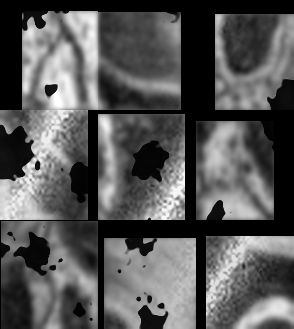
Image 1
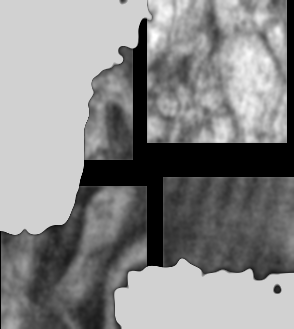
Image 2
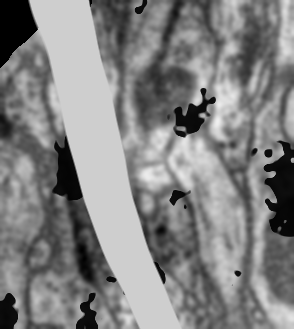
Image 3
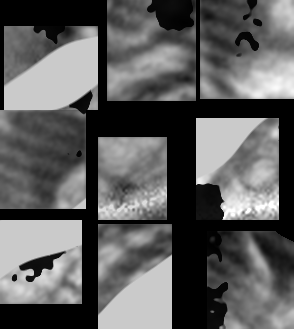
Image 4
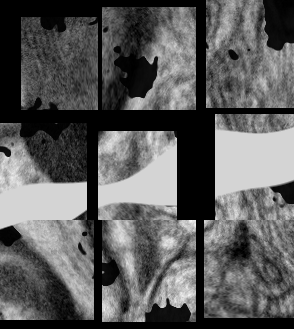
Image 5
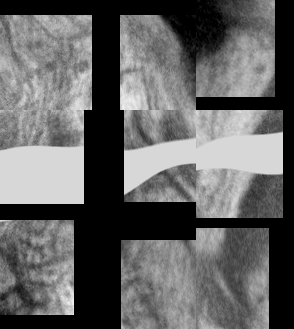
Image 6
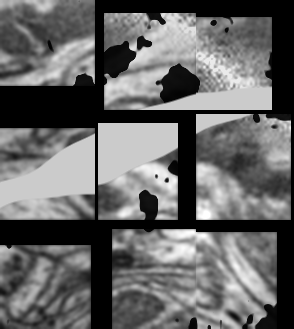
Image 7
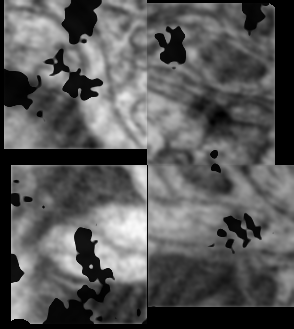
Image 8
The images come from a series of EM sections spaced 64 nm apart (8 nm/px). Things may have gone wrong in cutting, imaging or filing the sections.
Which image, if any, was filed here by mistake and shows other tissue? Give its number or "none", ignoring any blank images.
3

